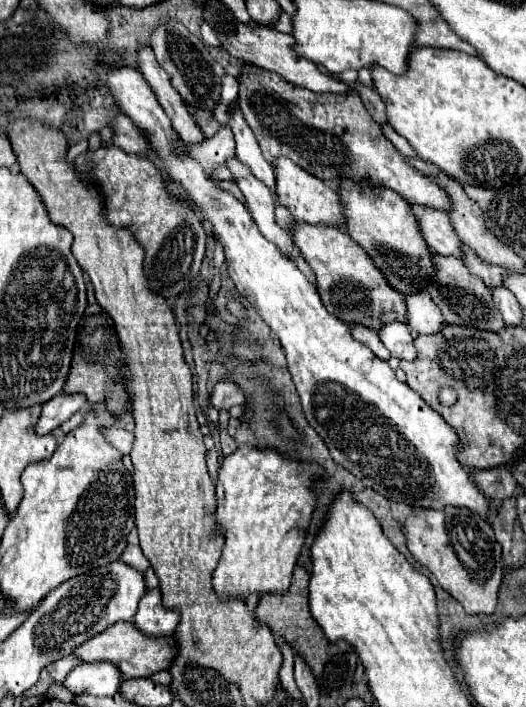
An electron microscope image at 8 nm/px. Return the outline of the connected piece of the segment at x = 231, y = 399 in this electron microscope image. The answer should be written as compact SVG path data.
M219 382L211 388L211 394L209 394L209 404L213 408L219 408L219 410L229 410L231 406L235 404L243 404L243 394L241 390L235 386L235 384L229 384L229 382Z

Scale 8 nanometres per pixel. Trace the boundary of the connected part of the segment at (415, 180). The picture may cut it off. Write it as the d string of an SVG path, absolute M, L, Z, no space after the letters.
M259 68L253 78L239 78L239 106L269 164L279 156L287 156L305 172L325 182L339 178L369 180L373 186L395 190L411 204L425 204L437 210L449 208L447 194L431 178L405 164L397 148L381 134L381 128L369 116L355 90L343 94L311 92L295 88L279 74Z

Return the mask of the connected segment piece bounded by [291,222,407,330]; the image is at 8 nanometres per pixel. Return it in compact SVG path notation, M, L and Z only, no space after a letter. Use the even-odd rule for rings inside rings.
M295 224L291 228L293 246L301 252L303 260L311 266L317 276L319 296L329 310L329 314L337 316L347 324L365 324L371 330L379 330L383 324L401 320L407 322L403 296L397 294L371 258L359 248L341 228L323 226L323 224Z

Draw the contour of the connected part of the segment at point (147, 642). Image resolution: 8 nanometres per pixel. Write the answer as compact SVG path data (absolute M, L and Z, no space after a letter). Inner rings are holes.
M117 622L117 626L111 626L109 630L105 630L105 634L97 634L97 638L91 638L89 642L83 642L81 646L77 646L77 650L73 650L73 654L77 654L81 664L113 662L113 666L117 666L117 670L121 672L123 680L149 678L151 674L169 668L169 664L175 656L173 644L175 644L173 638L145 638L133 626L133 622Z

